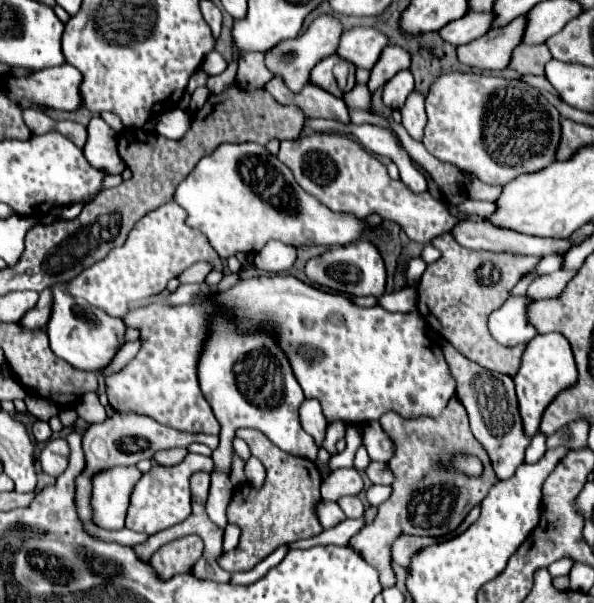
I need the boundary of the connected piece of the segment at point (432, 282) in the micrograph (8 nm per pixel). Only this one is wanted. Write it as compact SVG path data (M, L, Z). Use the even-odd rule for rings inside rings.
M449 233L433 239L433 245L441 251L441 259L425 269L417 287L417 308L420 312L420 307L427 307L428 314L424 317L427 326L447 339L467 359L485 369L513 377L521 365L526 345L499 345L487 329L487 317L509 299L511 289L539 263L539 259L515 253L471 251L457 245L455 237Z

